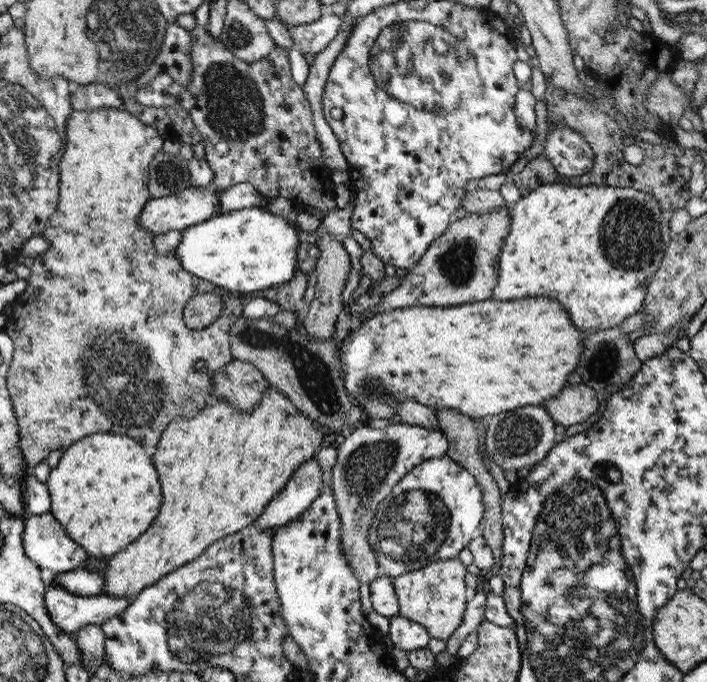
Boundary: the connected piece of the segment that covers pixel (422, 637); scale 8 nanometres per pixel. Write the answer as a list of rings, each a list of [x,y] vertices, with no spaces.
[[[400,614],[389,618],[388,636],[395,648],[402,651],[414,651],[428,648],[431,637],[424,626]]]

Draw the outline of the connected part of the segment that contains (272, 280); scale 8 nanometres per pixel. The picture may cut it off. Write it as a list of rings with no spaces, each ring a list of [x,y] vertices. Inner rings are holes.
[[[260,206],[244,208],[210,218],[182,231],[182,240],[174,254],[181,259],[181,265],[197,278],[213,283],[232,294],[252,295],[262,290],[276,289],[291,282],[298,266],[298,234],[286,218],[275,216]]]

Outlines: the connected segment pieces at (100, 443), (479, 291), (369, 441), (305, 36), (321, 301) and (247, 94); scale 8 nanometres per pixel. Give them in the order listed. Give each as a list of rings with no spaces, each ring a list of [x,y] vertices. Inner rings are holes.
[[[94,433],[70,445],[63,451],[57,466],[51,469],[45,485],[50,493],[50,512],[54,518],[85,547],[90,557],[96,558],[113,556],[132,545],[140,534],[150,528],[162,504],[158,472],[152,466],[146,450],[128,436],[114,436],[113,433]]]
[[[508,204],[485,214],[470,213],[452,221],[442,236],[438,237],[422,258],[405,273],[399,286],[374,305],[374,309],[360,313],[360,320],[352,323],[352,330],[364,320],[386,310],[413,306],[447,307],[476,301],[485,301],[493,296],[498,282],[498,261],[504,238],[510,232],[512,208]]]
[[[399,421],[382,430],[368,425],[357,425],[340,439],[338,456],[334,468],[330,470],[330,488],[334,493],[336,509],[342,523],[340,545],[360,584],[370,584],[379,577],[380,564],[369,544],[368,530],[376,512],[382,507],[382,502],[385,502],[394,485],[412,468],[430,458],[446,457],[448,446],[448,439],[442,431]]]
[[[326,11],[321,17],[307,25],[292,26],[284,23],[290,32],[294,47],[305,54],[317,55],[330,44],[330,41],[340,31],[342,18],[331,11]]]
[[[320,231],[320,237],[316,241],[316,246],[320,249],[320,255],[316,261],[316,288],[314,290],[314,298],[312,298],[310,309],[303,322],[299,327],[308,332],[312,338],[318,340],[326,340],[331,338],[336,330],[336,321],[340,314],[343,302],[340,296],[344,291],[345,285],[350,274],[350,255],[344,248],[342,241],[334,237],[334,233]]]
[[[196,24],[190,30],[192,35],[192,78],[188,86],[175,85],[170,76],[160,73],[154,80],[136,91],[136,102],[148,108],[182,107],[190,117],[204,142],[206,160],[213,170],[212,185],[222,192],[232,186],[248,182],[258,190],[260,196],[271,199],[284,196],[300,207],[314,206],[327,214],[332,208],[338,209],[333,184],[330,183],[329,168],[324,163],[318,136],[314,130],[314,114],[301,87],[292,76],[290,58],[286,48],[275,46],[262,60],[244,62],[228,50],[210,32]]]

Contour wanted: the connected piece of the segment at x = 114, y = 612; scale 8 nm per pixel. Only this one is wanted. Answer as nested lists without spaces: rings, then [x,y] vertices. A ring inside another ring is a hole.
[[[50,582],[45,594],[45,605],[53,621],[62,631],[75,636],[82,626],[102,625],[104,621],[122,614],[130,606],[128,597],[118,597],[102,592],[93,597],[70,593],[68,589]]]

